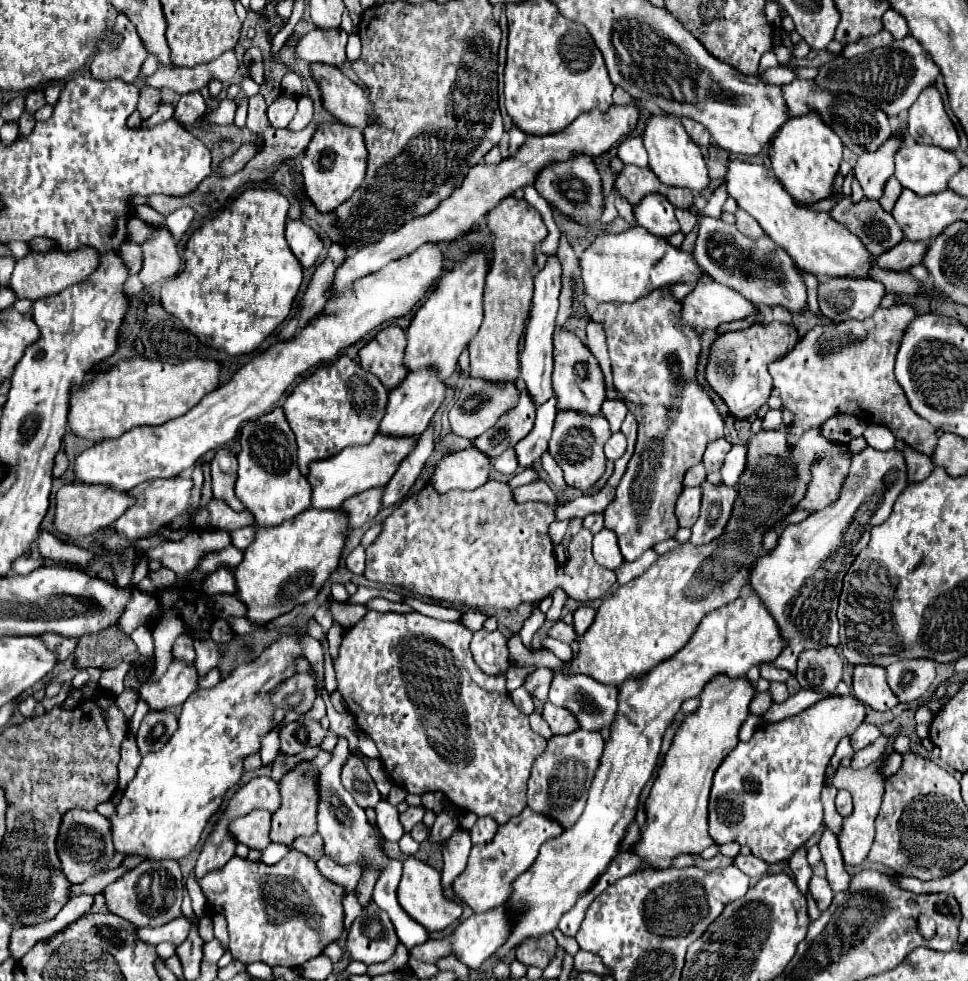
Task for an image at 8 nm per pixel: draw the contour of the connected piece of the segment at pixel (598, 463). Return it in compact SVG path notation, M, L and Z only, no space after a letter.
M558 411L554 431L550 437L548 453L558 461L560 469L564 471L564 479L570 487L580 491L588 491L596 485L596 481L606 471L606 457L602 445L610 437L610 425L604 415L588 415L588 413L574 413L574 411Z

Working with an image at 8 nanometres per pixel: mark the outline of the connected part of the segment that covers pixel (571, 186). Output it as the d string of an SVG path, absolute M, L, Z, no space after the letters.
M574 157L572 161L554 163L548 165L548 169L542 169L542 173L536 179L538 193L560 213L570 217L578 223L594 223L604 213L604 193L602 193L602 179L592 163L592 157Z

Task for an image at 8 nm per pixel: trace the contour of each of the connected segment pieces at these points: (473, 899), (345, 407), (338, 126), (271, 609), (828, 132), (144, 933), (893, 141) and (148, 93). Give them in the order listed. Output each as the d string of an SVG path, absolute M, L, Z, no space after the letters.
M526 807L518 817L512 817L506 825L500 825L498 833L490 843L472 847L464 873L452 885L454 895L468 907L472 907L474 913L484 913L496 909L498 905L504 905L510 897L510 883L530 869L540 845L548 839L558 837L562 831L564 829L558 823L552 823L550 819Z
M348 355L320 365L312 375L300 381L290 397L284 401L286 419L298 443L298 467L302 475L308 473L312 461L328 459L350 445L368 445L376 435L378 423L384 415L388 389L370 371Z
M342 123L318 125L302 159L302 175L304 175L306 195L312 199L314 207L320 213L330 213L352 197L352 193L364 181L366 159L368 159L368 151L364 145L364 135L358 129L346 127Z
M306 509L280 527L262 529L244 551L244 561L236 567L236 593L248 605L248 617L260 625L292 611L296 605L312 601L324 581L338 569L350 525L342 509Z
M806 113L800 117L790 115L786 119L786 125L774 135L768 153L774 175L784 189L800 203L814 203L830 195L834 175L842 161L842 147L840 137L818 117L818 113Z
M178 917L162 927L156 927L156 929L150 929L150 927L144 927L144 929L136 929L138 931L138 937L150 945L158 945L161 942L170 941L170 943L183 943L188 937L190 931L190 923L184 919L184 917Z
M892 135L876 151L866 151L858 155L854 175L860 181L864 195L868 199L880 199L882 187L894 173L894 153L904 145L904 135Z
M142 87L140 91L140 101L138 101L138 111L142 119L152 117L160 107L160 89L154 87Z

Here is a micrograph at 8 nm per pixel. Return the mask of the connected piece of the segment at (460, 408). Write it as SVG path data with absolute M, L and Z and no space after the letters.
M472 379L470 385L464 385L460 389L460 395L456 397L456 401L450 409L450 427L456 435L460 435L464 439L476 439L484 431L488 431L500 419L500 415L510 411L516 401L518 401L518 389L514 385L500 389L500 387L492 387L490 383Z

